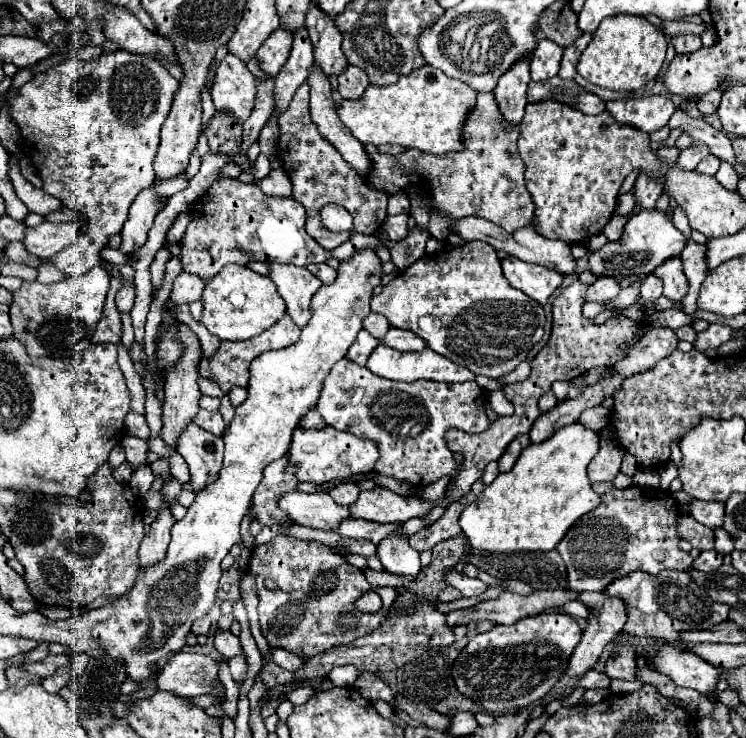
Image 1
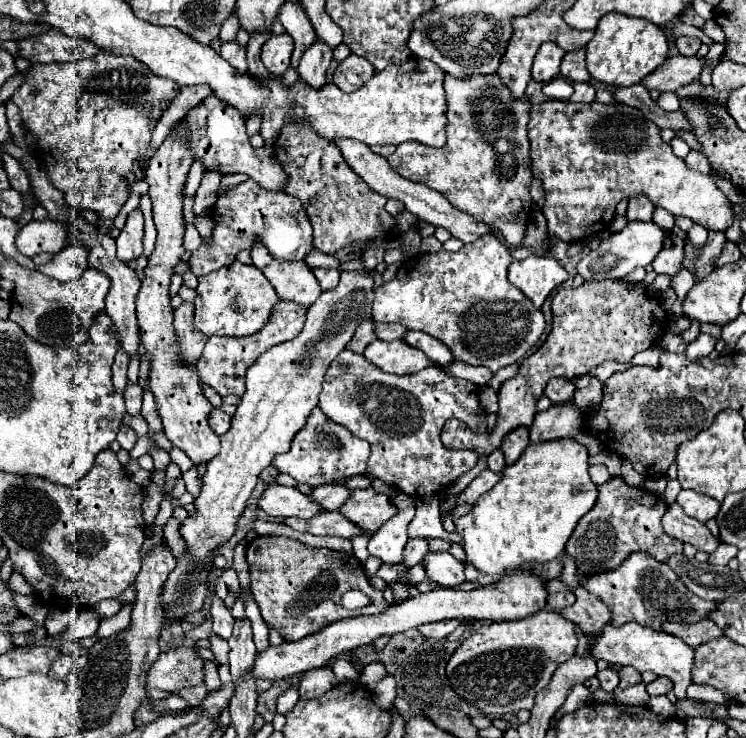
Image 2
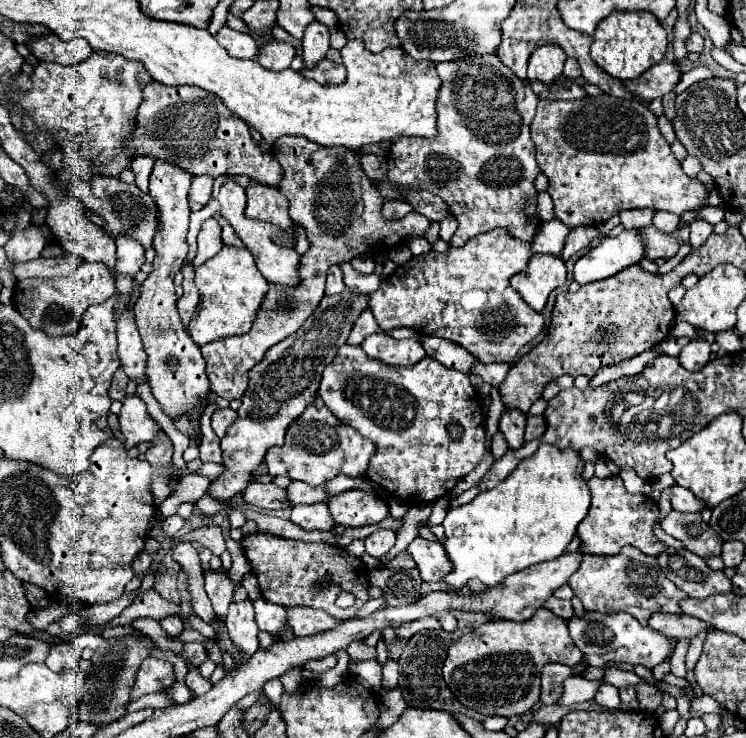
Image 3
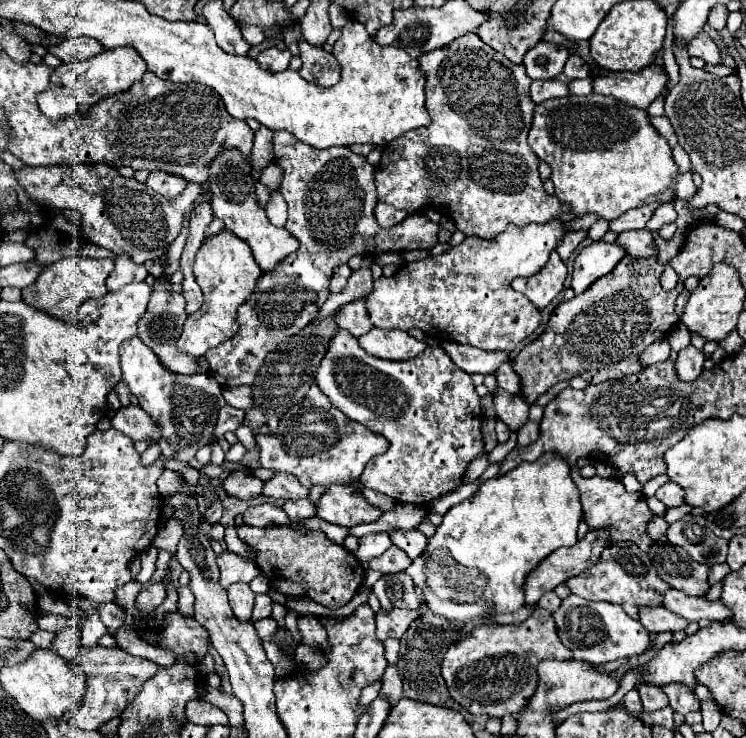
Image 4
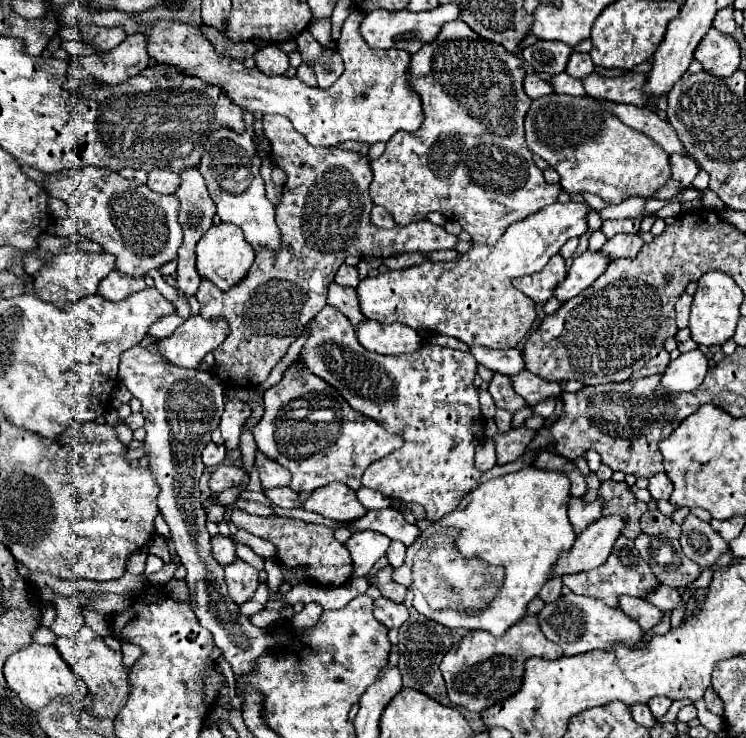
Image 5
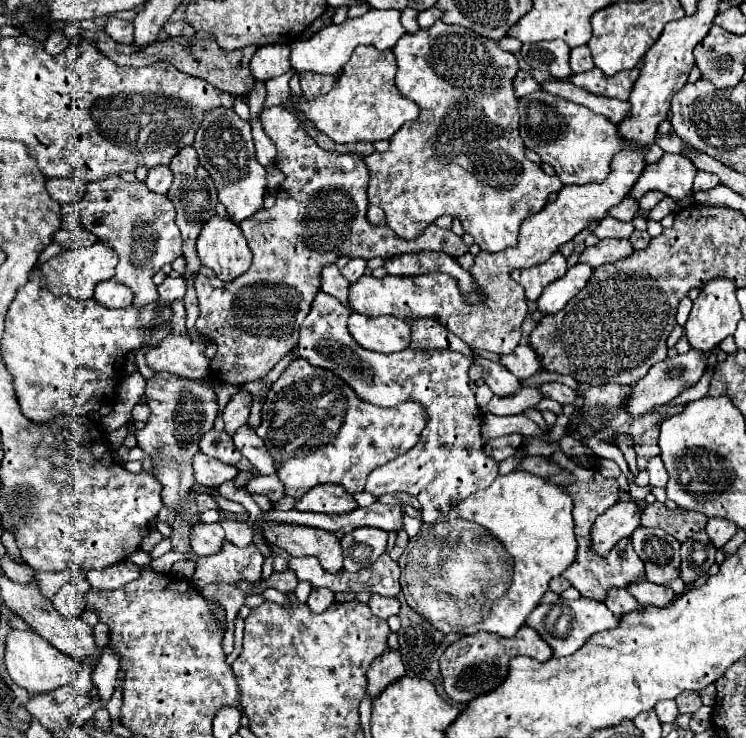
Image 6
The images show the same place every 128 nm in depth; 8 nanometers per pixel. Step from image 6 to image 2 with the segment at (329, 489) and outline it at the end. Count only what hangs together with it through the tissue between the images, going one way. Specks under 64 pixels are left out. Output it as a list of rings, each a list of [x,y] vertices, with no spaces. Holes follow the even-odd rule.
[[[368,488],[368,490],[354,490],[348,502],[340,508],[340,512],[356,526],[368,532],[376,532],[386,520],[390,520],[396,514],[396,506],[390,502],[386,494]]]

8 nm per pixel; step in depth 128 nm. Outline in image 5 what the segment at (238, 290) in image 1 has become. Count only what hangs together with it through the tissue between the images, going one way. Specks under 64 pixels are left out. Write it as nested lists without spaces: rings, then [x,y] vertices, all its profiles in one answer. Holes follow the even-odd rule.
[[[218,224],[212,226],[198,242],[196,246],[196,270],[202,278],[210,280],[214,286],[218,286],[220,290],[228,290],[236,284],[240,284],[240,280],[244,280],[244,276],[248,274],[250,266],[254,264],[254,250],[250,248],[250,244],[246,244],[240,228],[232,226],[232,224]],[[198,314],[190,316],[170,338],[160,340],[156,348],[170,364],[196,368],[208,352],[216,350],[226,340],[226,332],[230,332],[230,326],[224,318],[204,320]]]

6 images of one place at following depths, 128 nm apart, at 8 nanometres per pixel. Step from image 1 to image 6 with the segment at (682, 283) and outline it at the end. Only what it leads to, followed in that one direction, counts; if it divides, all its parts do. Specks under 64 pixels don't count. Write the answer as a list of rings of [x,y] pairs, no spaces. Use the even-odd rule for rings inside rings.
[[[600,240],[594,248],[586,248],[580,254],[578,262],[590,264],[592,268],[598,268],[606,262],[616,262],[620,258],[626,258],[634,252],[630,240]]]

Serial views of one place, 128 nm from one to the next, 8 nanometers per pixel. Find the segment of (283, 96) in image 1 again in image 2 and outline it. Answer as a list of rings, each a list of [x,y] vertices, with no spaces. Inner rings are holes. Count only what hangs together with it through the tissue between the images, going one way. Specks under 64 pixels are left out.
[[[286,2],[286,4],[280,8],[278,20],[284,24],[286,32],[288,32],[288,34],[292,36],[292,40],[294,40],[292,68],[298,68],[298,62],[300,62],[300,58],[302,58],[302,52],[306,52],[308,46],[312,46],[314,40],[316,40],[314,28],[312,28],[306,12],[302,10],[302,6],[300,6],[300,4],[292,4],[292,2]]]

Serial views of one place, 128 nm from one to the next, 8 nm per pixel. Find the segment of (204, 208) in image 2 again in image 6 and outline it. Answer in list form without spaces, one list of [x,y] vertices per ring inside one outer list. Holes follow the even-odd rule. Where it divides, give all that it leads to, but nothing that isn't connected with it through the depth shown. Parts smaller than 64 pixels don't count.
[[[110,176],[108,180],[86,184],[84,198],[76,202],[76,212],[80,214],[82,226],[118,254],[120,262],[114,278],[136,294],[134,306],[142,308],[146,304],[156,304],[158,292],[152,276],[166,262],[174,262],[182,254],[174,204],[168,196],[154,194],[144,182],[126,182],[120,176]]]

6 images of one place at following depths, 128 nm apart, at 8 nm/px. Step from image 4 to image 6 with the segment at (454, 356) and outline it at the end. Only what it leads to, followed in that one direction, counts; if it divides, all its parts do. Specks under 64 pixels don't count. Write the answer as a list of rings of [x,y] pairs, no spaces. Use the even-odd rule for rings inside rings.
[[[526,344],[516,346],[516,350],[512,354],[500,356],[500,364],[504,368],[508,368],[520,380],[526,380],[526,378],[530,378],[542,370],[540,356],[536,356],[536,352]]]

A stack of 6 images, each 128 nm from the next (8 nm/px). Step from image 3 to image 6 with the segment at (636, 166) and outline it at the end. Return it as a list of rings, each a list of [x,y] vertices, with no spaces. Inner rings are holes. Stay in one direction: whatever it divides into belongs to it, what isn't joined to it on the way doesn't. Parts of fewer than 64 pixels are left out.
[[[544,90],[520,98],[520,136],[526,148],[534,150],[542,162],[556,170],[556,176],[560,176],[564,186],[606,180],[614,154],[628,148],[628,142],[618,132],[618,124]],[[650,144],[650,146],[644,150],[644,162],[646,162],[646,164],[654,164],[654,162],[658,162],[658,160],[662,158],[662,154],[664,154],[664,150],[662,150],[658,144]]]

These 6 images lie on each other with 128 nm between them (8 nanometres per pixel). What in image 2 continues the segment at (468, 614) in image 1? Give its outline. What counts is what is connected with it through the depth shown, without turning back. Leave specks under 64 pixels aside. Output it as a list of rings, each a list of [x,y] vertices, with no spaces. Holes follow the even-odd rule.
[[[440,620],[440,622],[432,622],[432,624],[422,624],[420,632],[426,638],[446,638],[452,630],[456,630],[456,626],[460,624],[468,624],[472,620]]]

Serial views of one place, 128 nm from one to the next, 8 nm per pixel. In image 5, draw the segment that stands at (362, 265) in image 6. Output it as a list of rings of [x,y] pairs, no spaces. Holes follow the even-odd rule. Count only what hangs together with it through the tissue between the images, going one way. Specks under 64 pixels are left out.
[[[342,264],[336,272],[336,278],[334,278],[336,284],[340,286],[352,286],[356,288],[358,286],[358,272],[356,272],[356,266],[348,266],[348,264]]]

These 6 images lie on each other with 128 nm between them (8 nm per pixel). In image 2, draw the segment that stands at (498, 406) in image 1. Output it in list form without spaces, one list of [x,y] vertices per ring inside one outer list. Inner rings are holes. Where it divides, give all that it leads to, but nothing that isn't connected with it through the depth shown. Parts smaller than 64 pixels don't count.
[[[484,386],[479,392],[480,407],[486,412],[498,412],[498,394],[490,386]]]

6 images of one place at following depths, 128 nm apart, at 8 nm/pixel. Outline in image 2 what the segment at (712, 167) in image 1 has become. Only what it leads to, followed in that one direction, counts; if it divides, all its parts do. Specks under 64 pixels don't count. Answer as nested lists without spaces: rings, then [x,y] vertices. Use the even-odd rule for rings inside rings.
[[[690,152],[690,154],[684,158],[684,162],[686,162],[688,166],[692,166],[694,170],[702,172],[702,174],[710,174],[710,172],[712,172],[712,166],[710,166],[708,158],[706,158],[702,152]]]

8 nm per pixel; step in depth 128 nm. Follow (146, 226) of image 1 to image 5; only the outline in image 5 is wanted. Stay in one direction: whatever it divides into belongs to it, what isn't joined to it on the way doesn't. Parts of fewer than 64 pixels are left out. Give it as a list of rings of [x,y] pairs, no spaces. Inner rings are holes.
[[[116,268],[100,282],[100,288],[98,288],[98,294],[116,302],[116,300],[122,300],[126,298],[128,294],[136,292],[136,290],[142,290],[146,288],[146,282],[144,278],[130,278],[130,276],[124,276],[122,272],[116,272]]]

